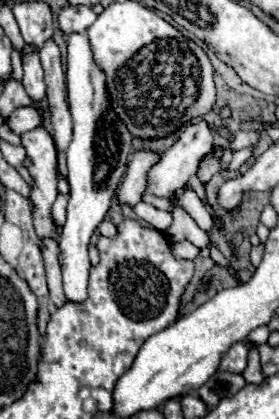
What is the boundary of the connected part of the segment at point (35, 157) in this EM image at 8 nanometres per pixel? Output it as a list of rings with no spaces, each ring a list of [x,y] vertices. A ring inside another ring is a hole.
[[[38,125],[36,129],[28,131],[22,135],[22,145],[26,149],[26,155],[30,159],[30,177],[34,181],[34,185],[30,185],[30,205],[32,205],[32,217],[34,217],[34,229],[36,229],[36,235],[38,239],[54,239],[58,241],[60,235],[56,231],[56,225],[52,221],[52,203],[56,201],[58,197],[58,189],[56,189],[56,183],[58,183],[58,175],[56,175],[56,147],[54,147],[54,139],[52,135],[46,131],[44,125]]]

